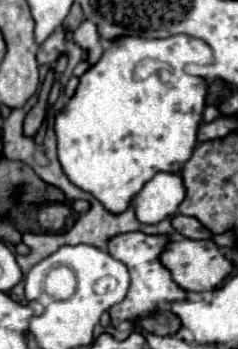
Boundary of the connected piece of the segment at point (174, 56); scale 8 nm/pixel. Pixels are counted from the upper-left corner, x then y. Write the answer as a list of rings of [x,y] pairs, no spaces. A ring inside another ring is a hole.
[[[172,35],[172,37],[166,37],[166,39],[138,39],[138,37],[130,37],[130,39],[112,41],[112,43],[108,43],[108,49],[104,51],[102,59],[80,77],[80,85],[78,85],[74,97],[56,115],[56,125],[54,127],[56,127],[56,137],[58,137],[58,159],[60,159],[60,165],[62,165],[64,173],[68,175],[68,179],[76,187],[92,193],[108,211],[122,211],[122,207],[126,207],[126,203],[130,203],[132,197],[144,187],[144,183],[148,183],[158,171],[174,171],[176,173],[190,159],[190,155],[192,155],[192,151],[196,147],[196,131],[198,131],[198,125],[202,121],[202,111],[204,111],[204,103],[206,103],[206,95],[208,95],[208,83],[206,83],[206,79],[198,79],[198,77],[186,75],[182,71],[186,63],[210,63],[210,47],[206,47],[206,43],[202,39],[194,39],[194,37],[188,37],[188,35]],[[142,59],[158,59],[158,61],[164,63],[164,67],[158,69],[158,71],[152,71],[152,75],[148,75],[146,79],[136,79],[134,69],[136,69],[136,65]]]

